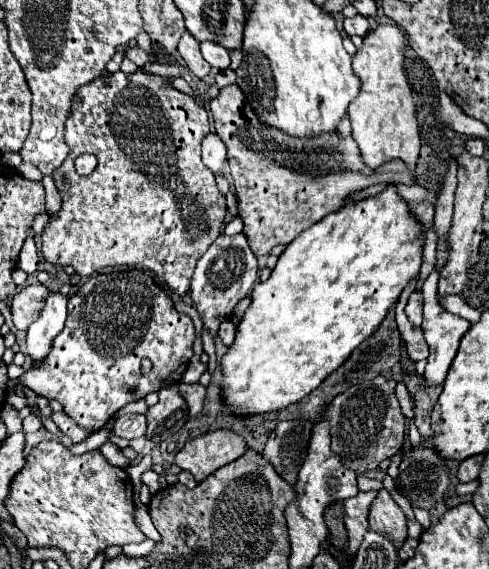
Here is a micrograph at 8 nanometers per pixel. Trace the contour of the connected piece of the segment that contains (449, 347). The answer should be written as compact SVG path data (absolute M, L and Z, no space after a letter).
M432 270L428 274L428 278L424 280L422 284L422 296L424 296L424 322L422 322L422 330L424 330L424 338L430 346L430 356L428 356L428 366L426 366L426 372L424 372L424 378L428 380L428 384L442 384L446 374L448 374L448 368L458 352L458 344L460 344L460 338L468 332L468 328L472 326L468 320L456 316L456 314L450 314L448 310L444 310L444 306L436 300L436 282L438 282L438 272Z

